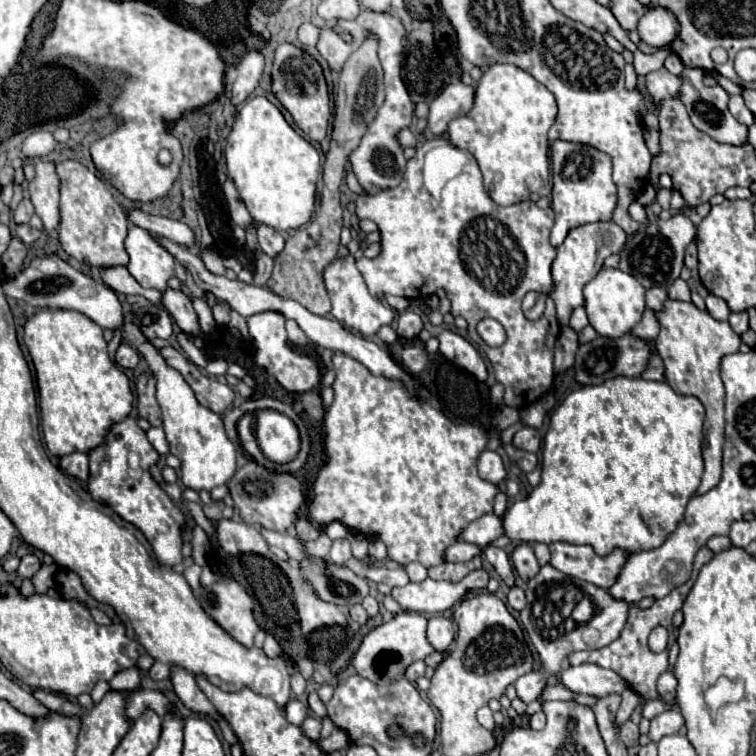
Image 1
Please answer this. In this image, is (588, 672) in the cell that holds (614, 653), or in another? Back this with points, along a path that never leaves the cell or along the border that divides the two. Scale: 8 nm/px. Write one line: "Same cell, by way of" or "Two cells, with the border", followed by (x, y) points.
Two cells, with the border (566, 665), (578, 666), (582, 665), (582, 663), (595, 663), (600, 665), (600, 667), (612, 669), (612, 671), (618, 673), (626, 681), (627, 686)

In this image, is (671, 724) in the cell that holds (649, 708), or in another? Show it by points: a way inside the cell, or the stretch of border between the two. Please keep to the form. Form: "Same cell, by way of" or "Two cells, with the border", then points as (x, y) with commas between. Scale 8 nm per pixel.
Two cells, with the border (651, 720), (654, 719), (654, 717), (661, 715), (665, 710), (667, 710), (669, 706)

